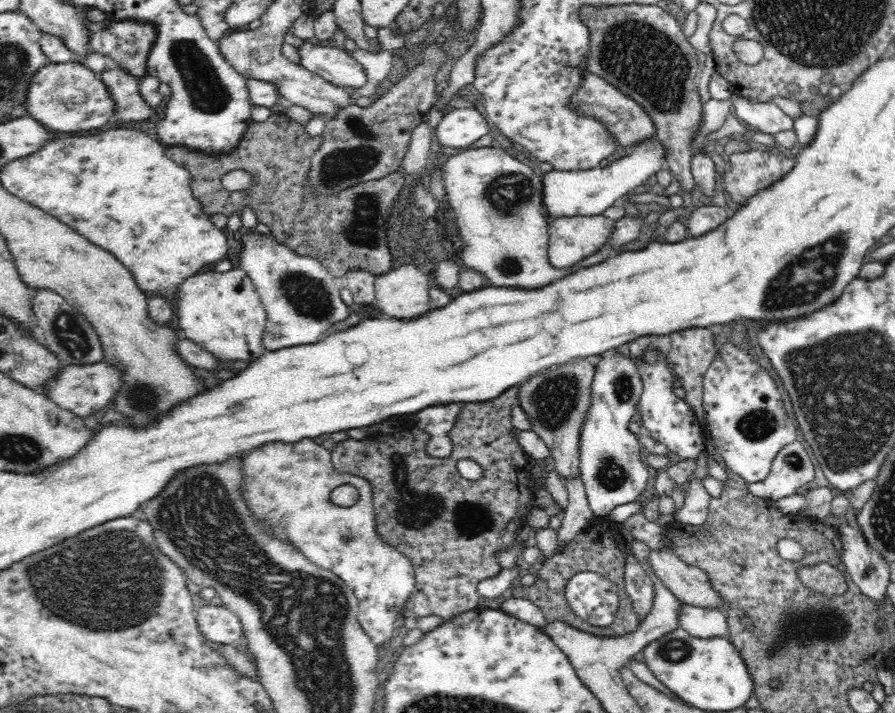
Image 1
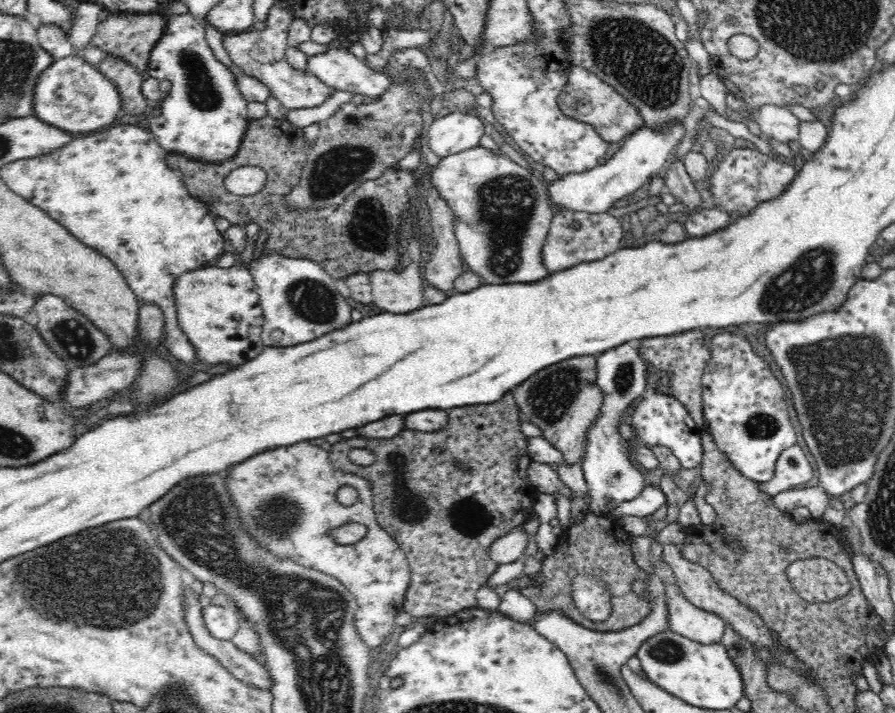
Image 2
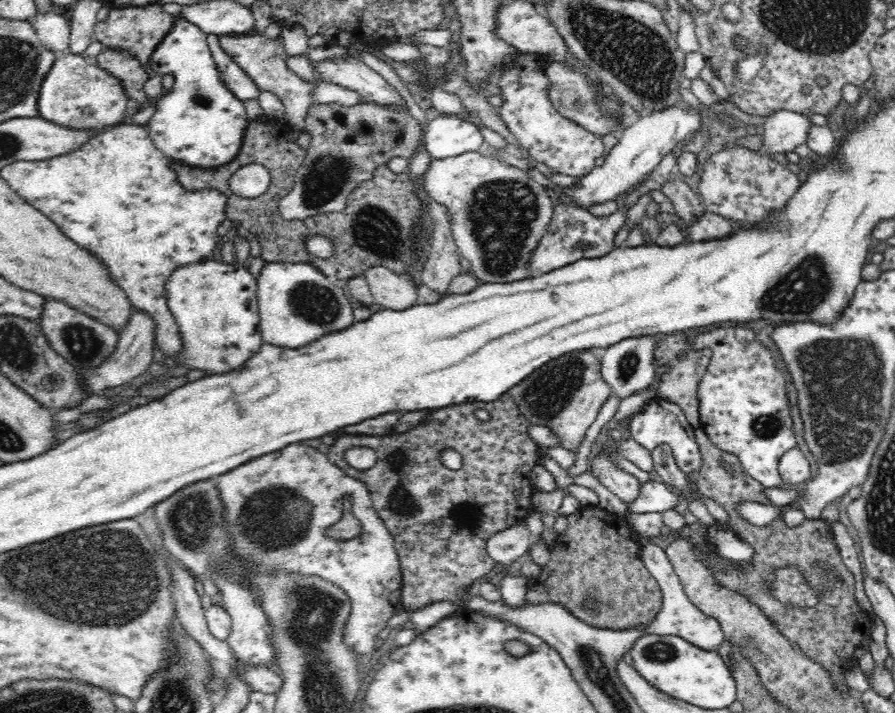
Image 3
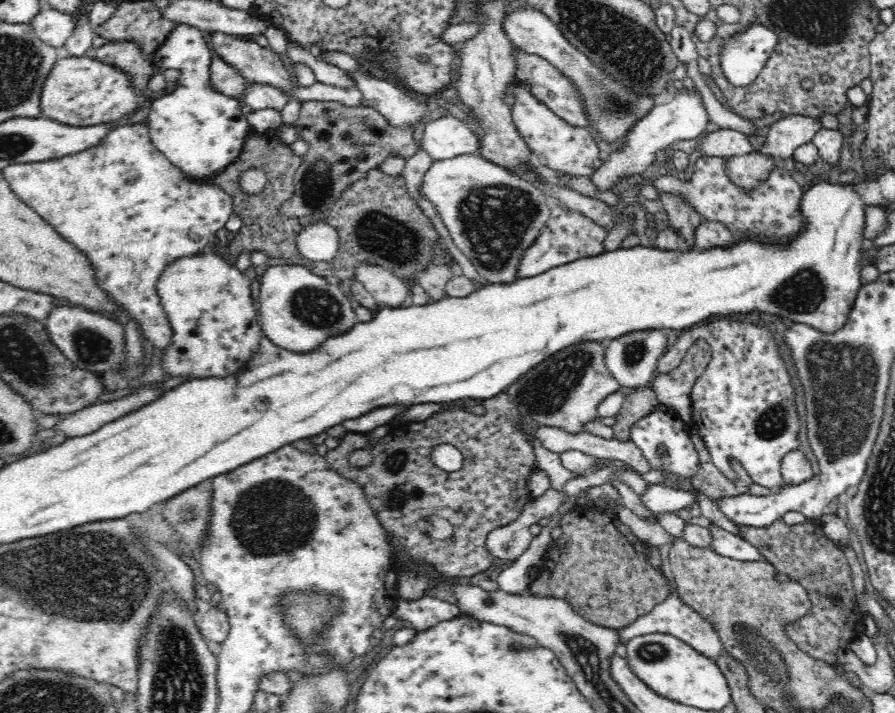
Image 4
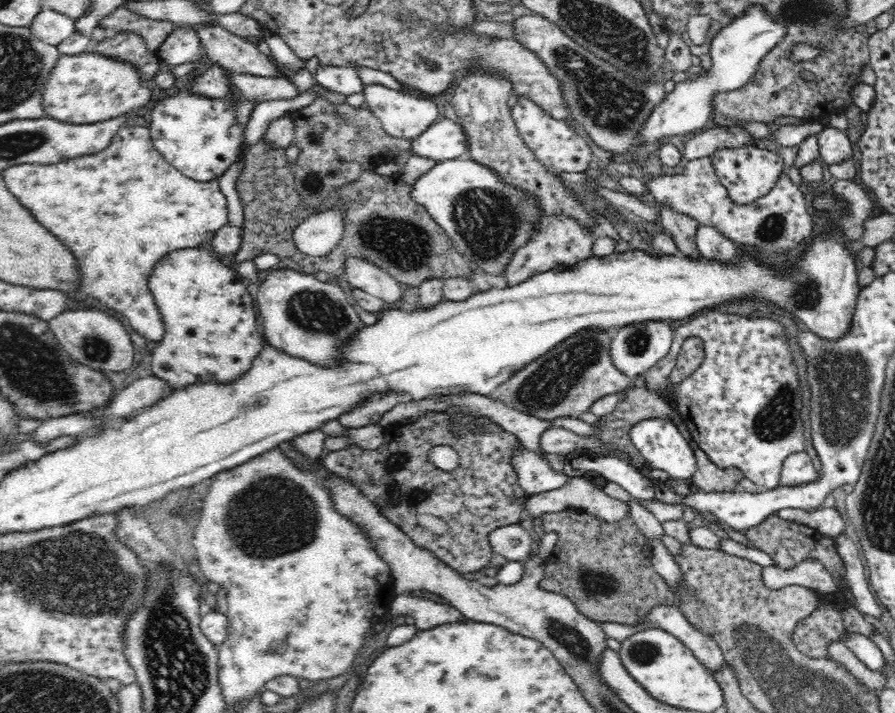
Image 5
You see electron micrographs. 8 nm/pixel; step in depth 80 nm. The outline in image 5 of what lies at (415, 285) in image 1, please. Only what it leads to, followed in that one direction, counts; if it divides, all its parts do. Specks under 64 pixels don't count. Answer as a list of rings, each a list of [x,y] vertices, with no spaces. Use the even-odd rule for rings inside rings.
[[[350,256],[344,262],[346,280],[354,287],[383,300],[388,305],[400,300],[404,285],[391,274],[364,258]]]

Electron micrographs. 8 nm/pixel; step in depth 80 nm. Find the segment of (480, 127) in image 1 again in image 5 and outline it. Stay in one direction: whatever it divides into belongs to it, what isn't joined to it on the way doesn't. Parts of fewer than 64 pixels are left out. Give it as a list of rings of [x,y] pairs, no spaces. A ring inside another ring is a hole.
[[[443,117],[410,142],[410,154],[437,161],[461,157],[469,150],[468,138],[457,120]]]

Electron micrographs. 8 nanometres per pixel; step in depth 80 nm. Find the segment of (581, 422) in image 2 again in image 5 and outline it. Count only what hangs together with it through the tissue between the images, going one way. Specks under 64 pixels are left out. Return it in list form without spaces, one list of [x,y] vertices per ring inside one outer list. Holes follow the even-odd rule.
[[[588,330],[584,334],[569,336],[497,386],[492,396],[524,414],[544,420],[560,416],[578,419],[582,412],[589,411],[596,399],[609,394],[622,395],[633,387],[631,378],[613,364],[611,344],[610,330]]]

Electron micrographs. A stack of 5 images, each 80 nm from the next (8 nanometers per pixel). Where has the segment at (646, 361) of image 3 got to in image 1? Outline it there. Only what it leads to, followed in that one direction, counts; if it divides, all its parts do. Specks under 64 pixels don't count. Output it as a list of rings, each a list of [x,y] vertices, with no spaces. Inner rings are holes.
[[[624,347],[597,356],[595,361],[591,409],[579,440],[579,477],[584,483],[591,512],[596,518],[604,518],[614,507],[638,500],[650,474],[649,466],[643,460],[639,436],[628,430],[628,424],[637,415],[636,406],[643,393],[638,359],[632,358]]]

